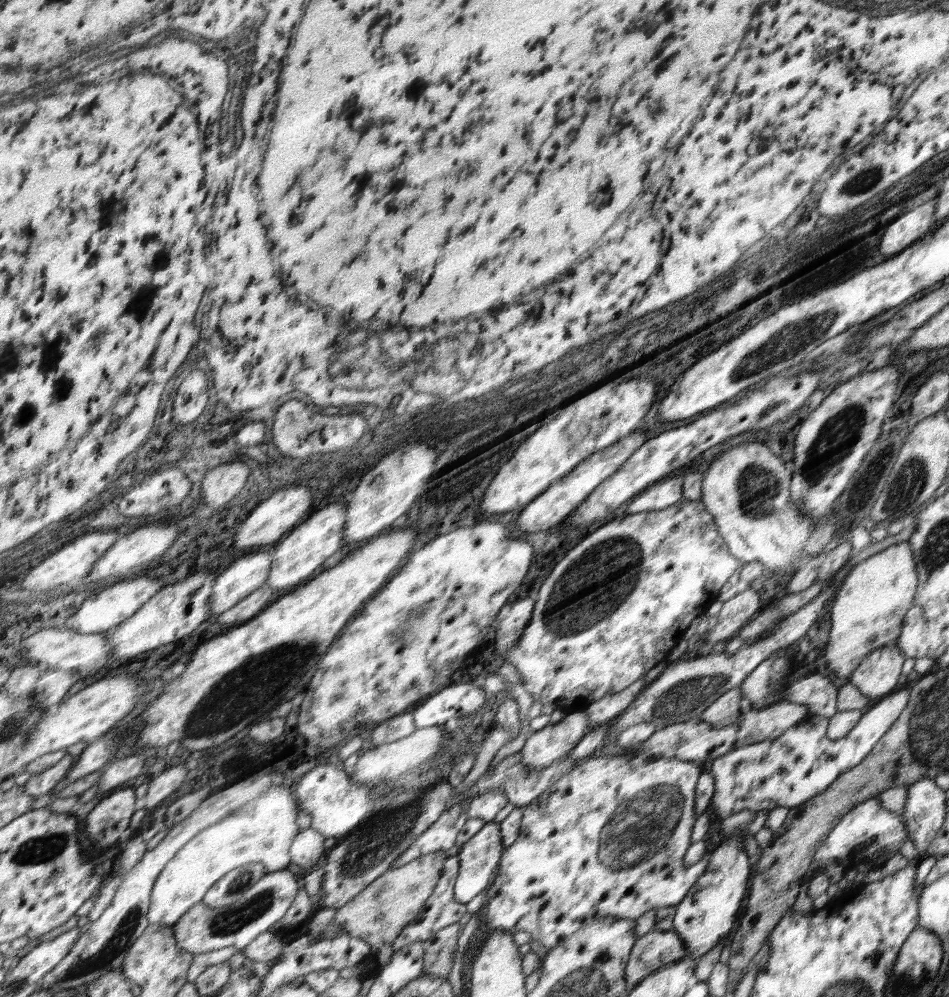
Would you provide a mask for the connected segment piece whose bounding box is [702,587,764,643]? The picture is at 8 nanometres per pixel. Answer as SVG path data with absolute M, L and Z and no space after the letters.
M750 587L724 602L718 614L718 623L703 635L704 643L733 638L737 632L763 608L760 594Z

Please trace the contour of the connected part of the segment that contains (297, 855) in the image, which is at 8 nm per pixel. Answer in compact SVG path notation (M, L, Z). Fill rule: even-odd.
M314 827L302 829L291 845L291 862L302 868L309 868L318 862L318 858L324 854L324 840L326 836L320 834Z

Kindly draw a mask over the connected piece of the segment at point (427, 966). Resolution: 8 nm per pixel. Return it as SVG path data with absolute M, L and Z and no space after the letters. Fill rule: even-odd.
M459 923L446 926L424 942L423 972L425 974L448 978L457 948L459 928Z

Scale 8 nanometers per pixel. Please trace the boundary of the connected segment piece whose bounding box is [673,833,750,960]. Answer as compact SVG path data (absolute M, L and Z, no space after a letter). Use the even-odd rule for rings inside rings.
M740 833L725 837L708 857L707 871L696 881L686 897L676 905L673 930L682 939L688 956L698 960L710 952L732 930L736 912L746 896L750 880L750 862L744 852Z

